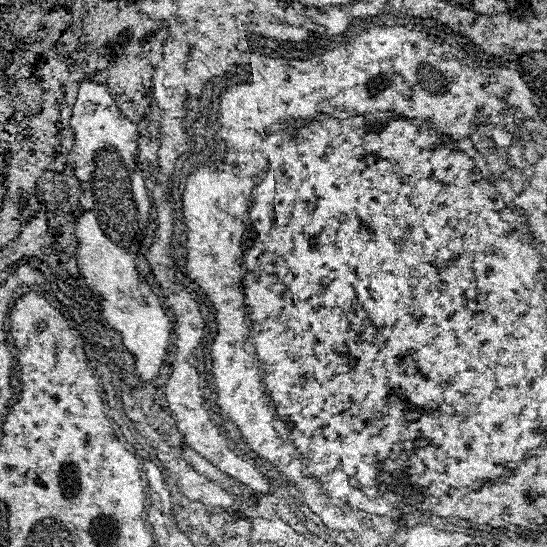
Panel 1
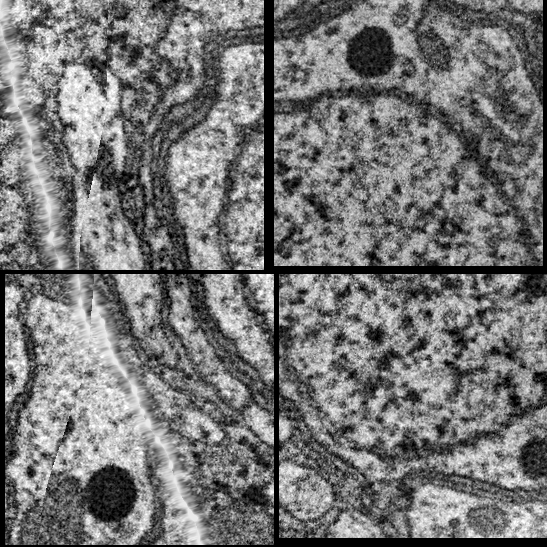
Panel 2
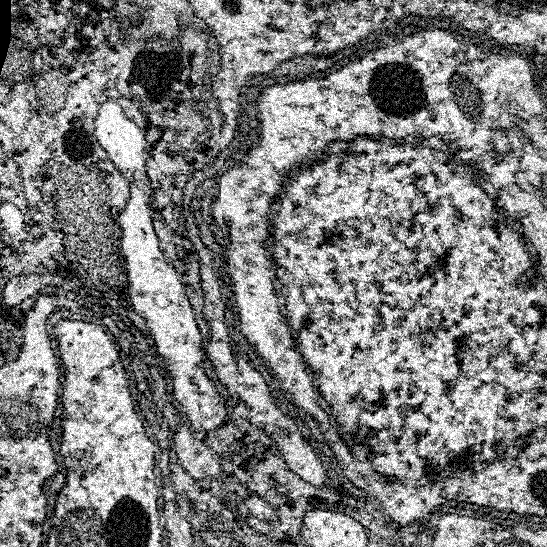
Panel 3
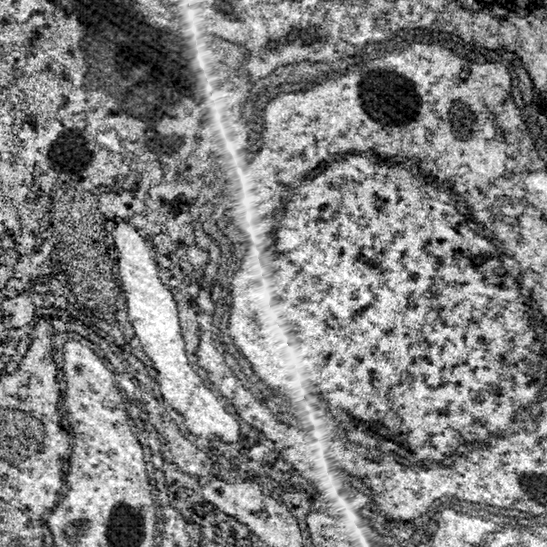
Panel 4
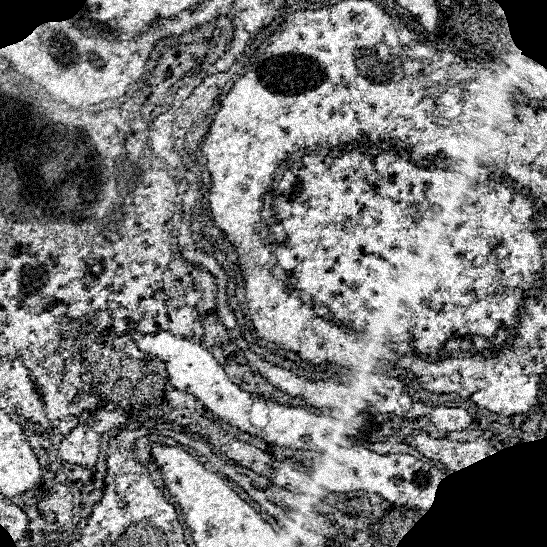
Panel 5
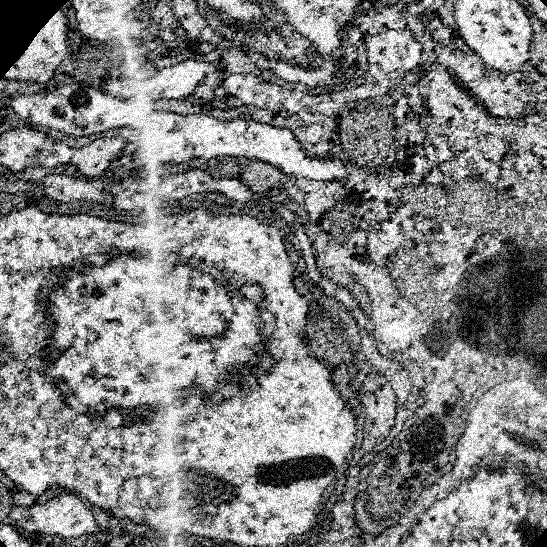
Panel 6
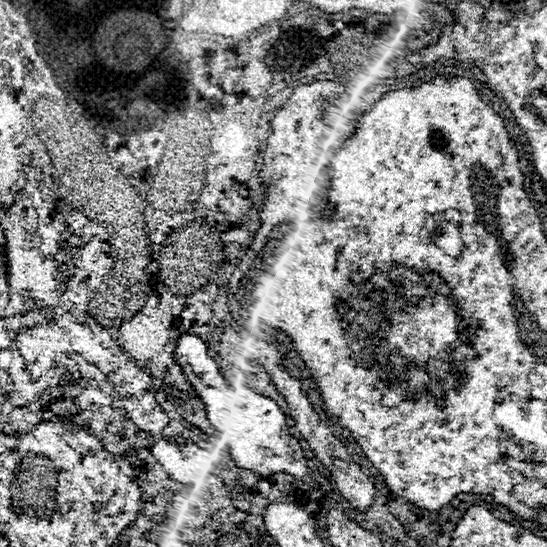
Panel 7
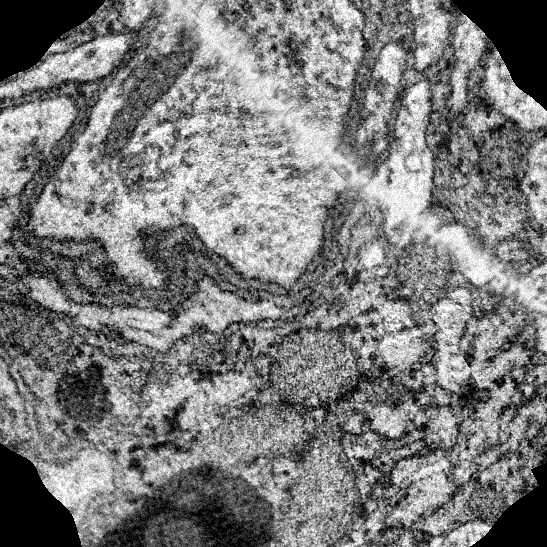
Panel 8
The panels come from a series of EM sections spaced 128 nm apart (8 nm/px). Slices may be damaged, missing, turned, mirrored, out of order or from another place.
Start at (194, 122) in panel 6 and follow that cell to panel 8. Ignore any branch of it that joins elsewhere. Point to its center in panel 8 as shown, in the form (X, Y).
(402, 185)

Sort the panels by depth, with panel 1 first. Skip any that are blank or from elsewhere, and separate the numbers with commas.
1, 2, 3, 4, 5, 6, 7, 8

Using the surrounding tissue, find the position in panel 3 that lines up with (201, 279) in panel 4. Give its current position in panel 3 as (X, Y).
(218, 273)

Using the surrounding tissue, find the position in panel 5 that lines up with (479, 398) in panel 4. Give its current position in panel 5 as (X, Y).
(521, 272)

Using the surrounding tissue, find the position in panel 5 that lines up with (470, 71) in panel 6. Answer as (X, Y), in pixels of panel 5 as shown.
(27, 414)

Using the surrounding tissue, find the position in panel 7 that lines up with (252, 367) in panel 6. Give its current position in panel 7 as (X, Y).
(363, 217)

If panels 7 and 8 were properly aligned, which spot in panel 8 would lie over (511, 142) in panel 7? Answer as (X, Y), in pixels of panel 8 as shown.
(39, 175)

